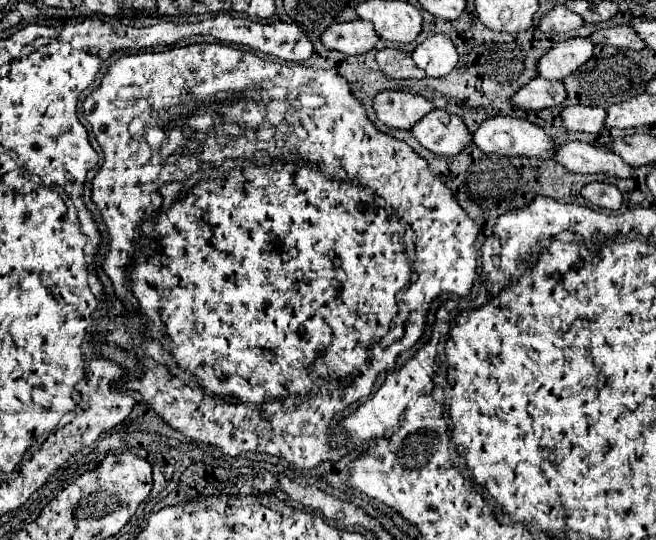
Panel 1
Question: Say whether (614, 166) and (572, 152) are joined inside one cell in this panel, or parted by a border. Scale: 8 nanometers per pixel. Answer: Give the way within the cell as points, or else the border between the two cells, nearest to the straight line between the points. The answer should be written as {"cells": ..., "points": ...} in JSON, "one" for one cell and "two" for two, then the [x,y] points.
{"cells":"one","points":[[591,156]]}

